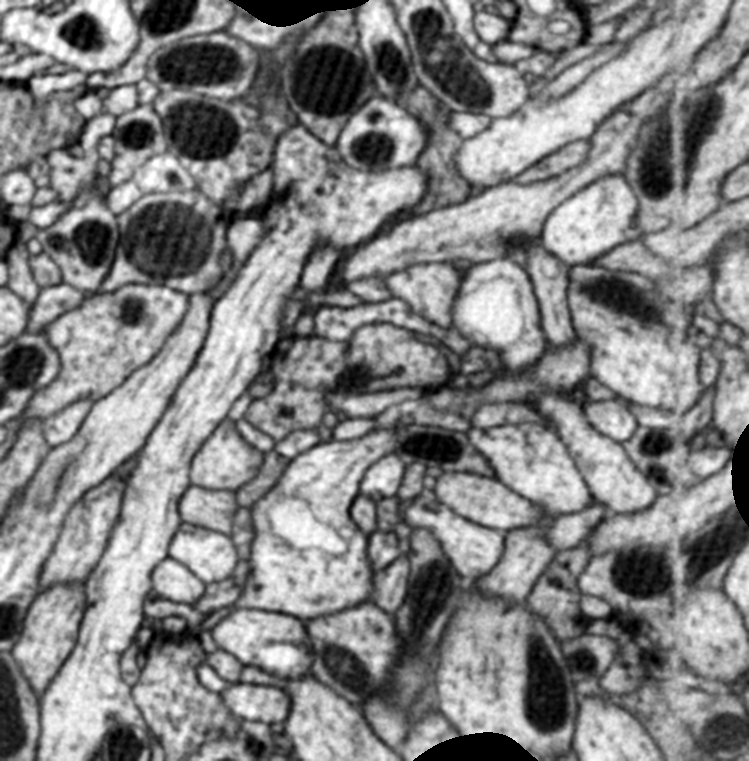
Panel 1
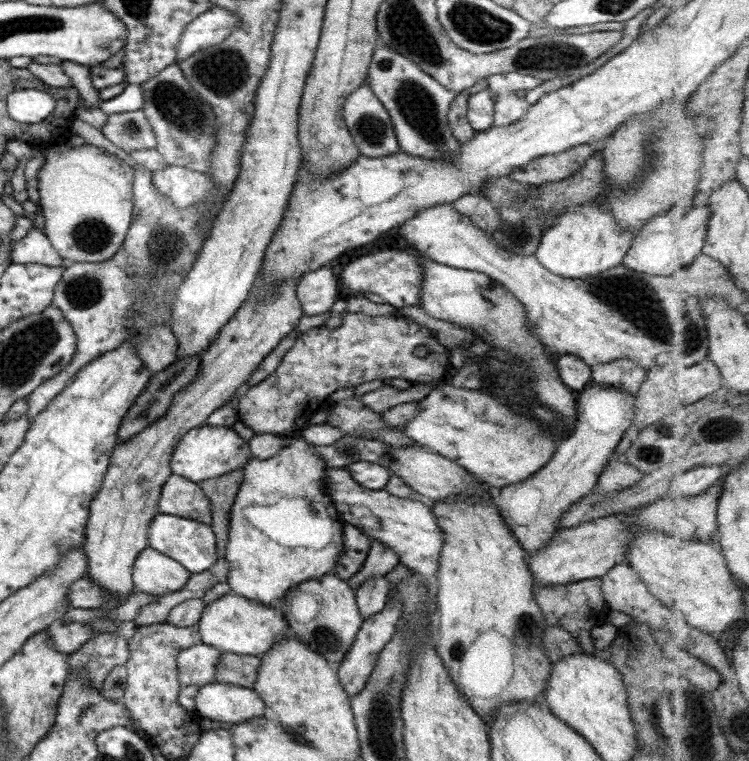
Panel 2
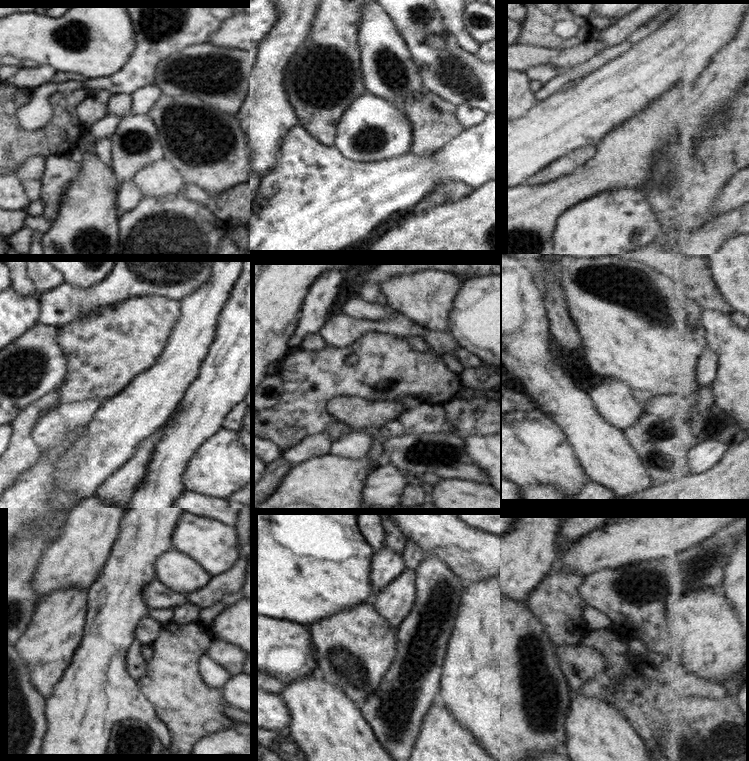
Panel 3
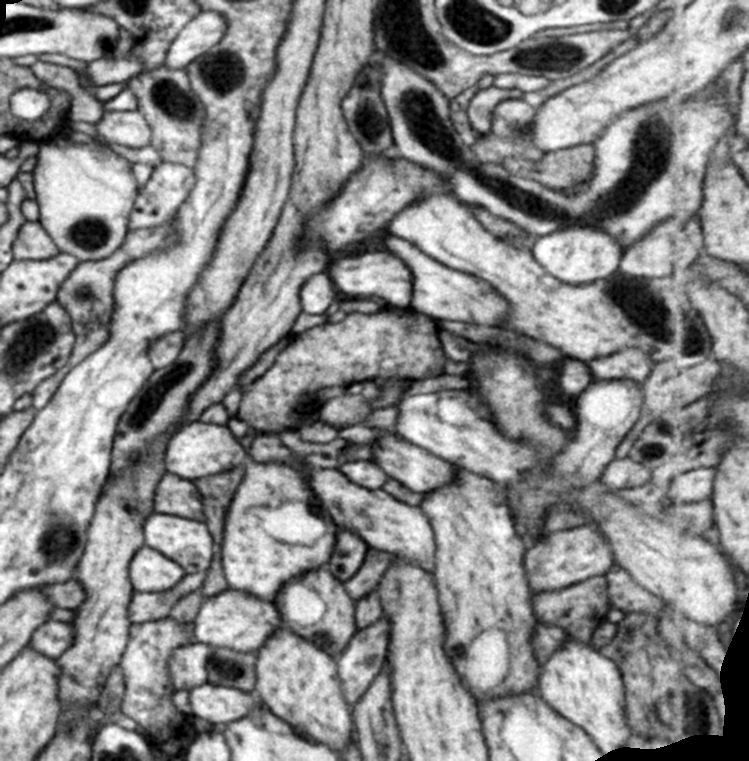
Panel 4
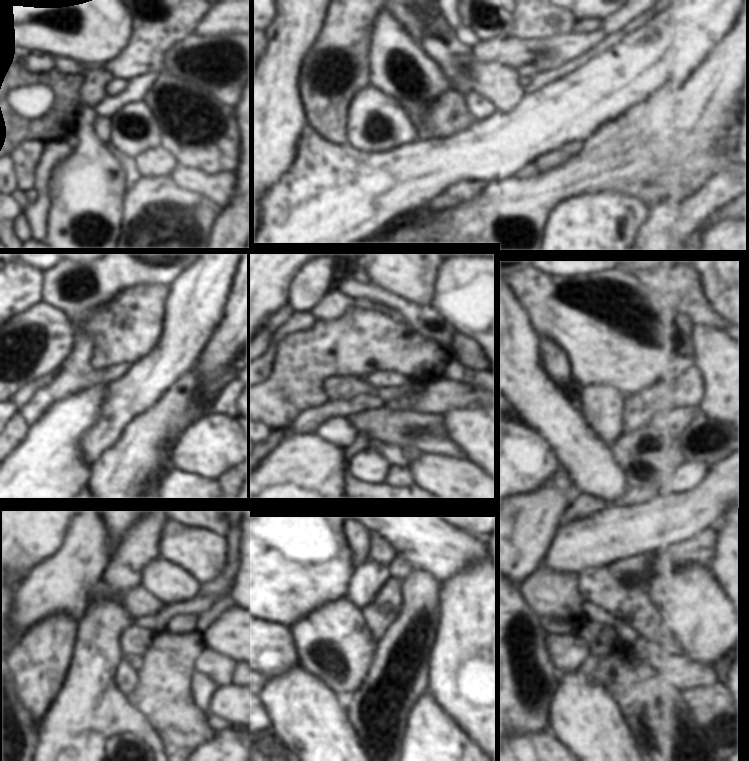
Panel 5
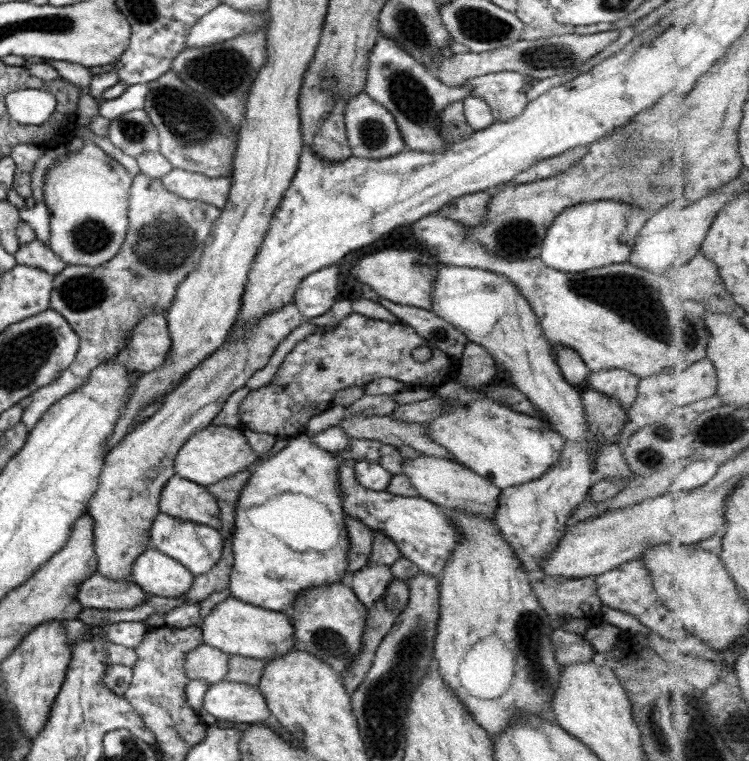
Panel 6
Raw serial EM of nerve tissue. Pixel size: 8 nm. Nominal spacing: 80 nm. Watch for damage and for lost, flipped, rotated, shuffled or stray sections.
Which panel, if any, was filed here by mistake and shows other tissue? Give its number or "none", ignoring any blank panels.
none

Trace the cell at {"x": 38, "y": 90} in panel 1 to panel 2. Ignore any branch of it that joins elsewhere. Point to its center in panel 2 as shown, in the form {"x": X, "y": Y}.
{"x": 27, "y": 108}

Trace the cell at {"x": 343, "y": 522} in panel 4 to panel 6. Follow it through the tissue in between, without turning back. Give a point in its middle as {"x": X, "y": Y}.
{"x": 423, "y": 533}

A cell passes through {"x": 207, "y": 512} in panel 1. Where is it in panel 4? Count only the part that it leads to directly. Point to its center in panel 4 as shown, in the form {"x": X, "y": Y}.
{"x": 175, "y": 496}

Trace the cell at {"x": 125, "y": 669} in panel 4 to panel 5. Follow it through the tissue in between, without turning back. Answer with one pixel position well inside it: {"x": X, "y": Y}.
{"x": 163, "y": 693}

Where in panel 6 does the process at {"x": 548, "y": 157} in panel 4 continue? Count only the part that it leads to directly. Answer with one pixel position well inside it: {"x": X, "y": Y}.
{"x": 549, "y": 167}

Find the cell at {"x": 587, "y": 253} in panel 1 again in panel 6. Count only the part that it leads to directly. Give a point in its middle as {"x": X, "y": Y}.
{"x": 591, "y": 235}

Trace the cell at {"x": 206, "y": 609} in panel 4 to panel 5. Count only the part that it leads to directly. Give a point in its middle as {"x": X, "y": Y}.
{"x": 259, "y": 646}

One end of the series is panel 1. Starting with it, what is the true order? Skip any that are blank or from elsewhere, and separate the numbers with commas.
1, 3, 5, 6, 2, 4

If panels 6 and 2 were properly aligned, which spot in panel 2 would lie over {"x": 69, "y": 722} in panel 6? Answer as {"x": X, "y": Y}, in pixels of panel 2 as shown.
{"x": 69, "y": 722}

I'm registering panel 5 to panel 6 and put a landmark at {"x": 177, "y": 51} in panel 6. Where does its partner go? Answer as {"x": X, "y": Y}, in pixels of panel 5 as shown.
{"x": 176, "y": 45}

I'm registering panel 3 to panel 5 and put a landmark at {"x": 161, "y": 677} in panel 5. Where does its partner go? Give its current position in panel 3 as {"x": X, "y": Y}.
{"x": 167, "y": 666}

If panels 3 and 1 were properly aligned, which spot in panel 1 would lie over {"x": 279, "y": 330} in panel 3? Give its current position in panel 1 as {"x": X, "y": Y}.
{"x": 274, "y": 319}

